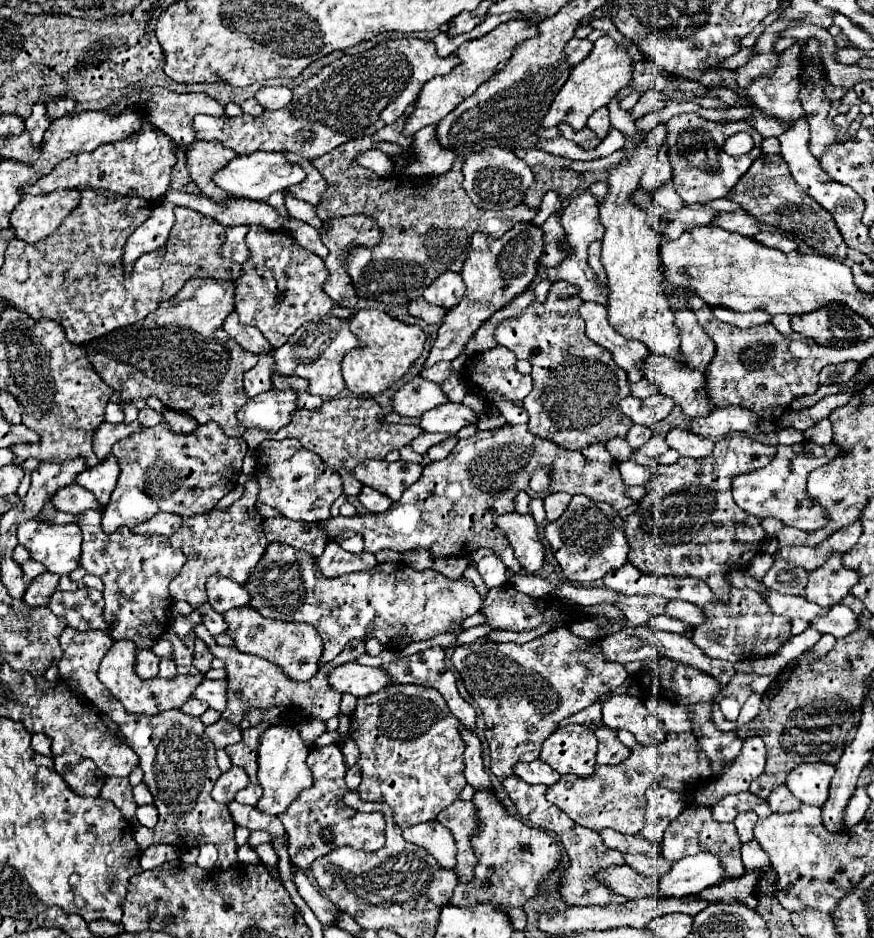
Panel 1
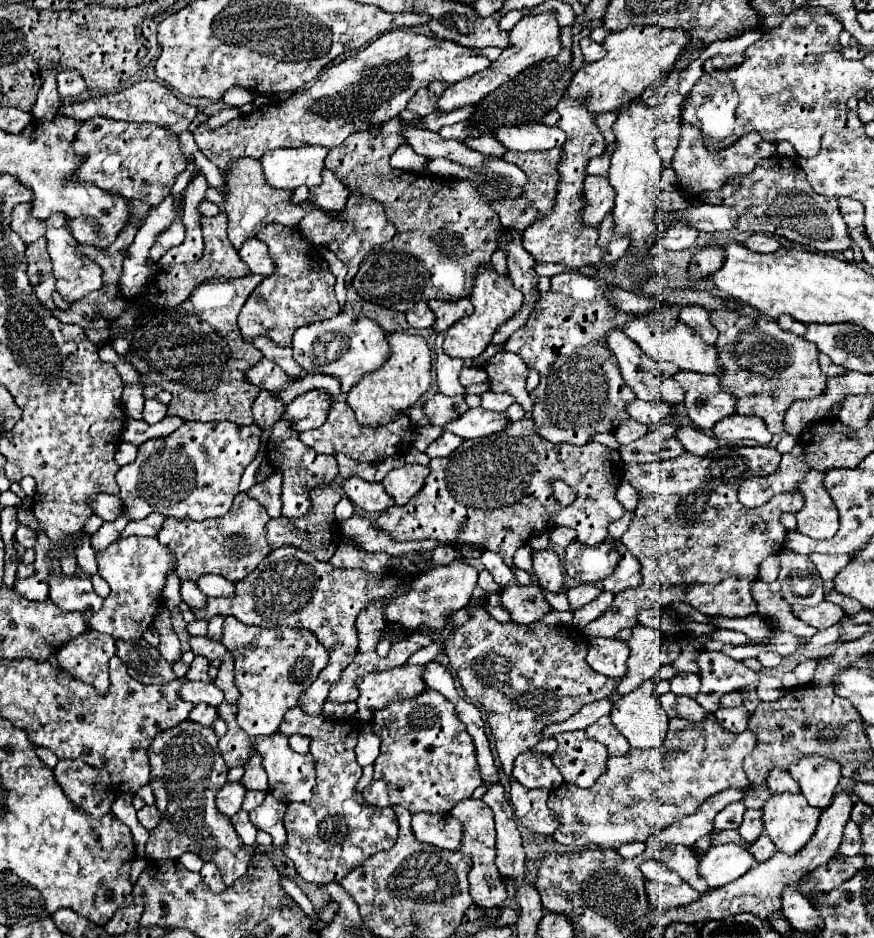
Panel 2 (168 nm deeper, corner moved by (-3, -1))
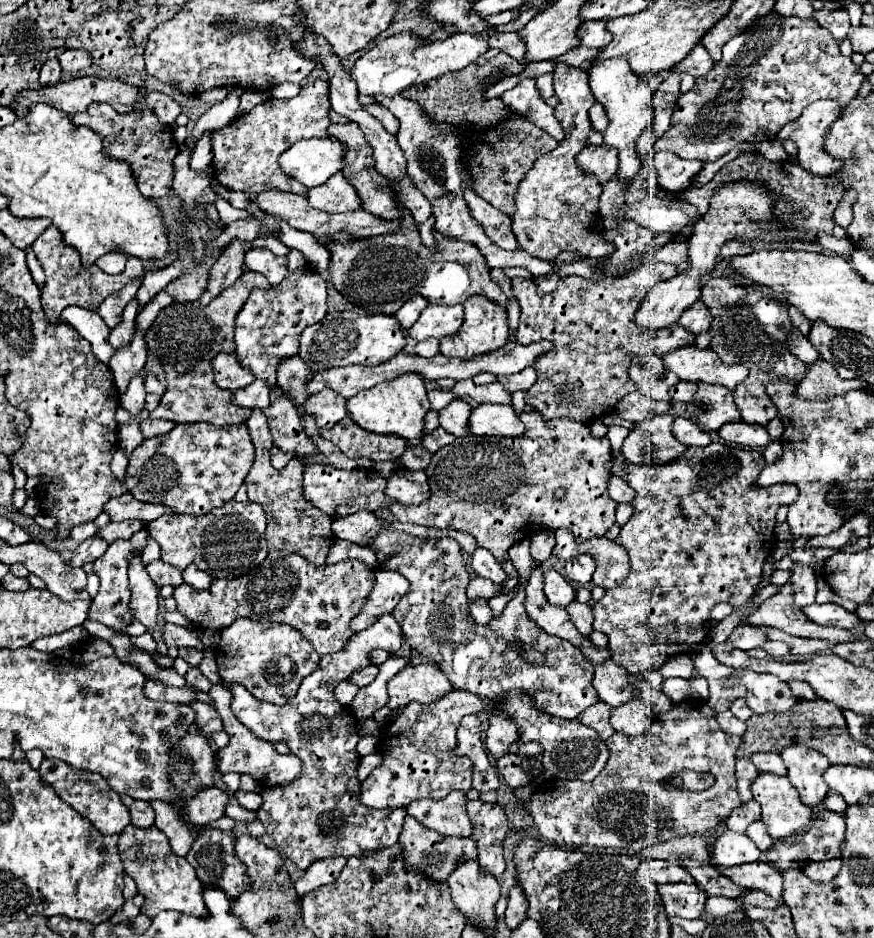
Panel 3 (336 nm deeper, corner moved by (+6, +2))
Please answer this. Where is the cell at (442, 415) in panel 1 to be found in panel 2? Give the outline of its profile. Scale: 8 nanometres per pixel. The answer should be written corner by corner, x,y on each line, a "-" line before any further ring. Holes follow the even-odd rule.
476,407
476,409
468,409
464,415
448,423
444,429
460,435
462,439
478,439
504,431
508,423
510,419
506,413
496,413
496,411
486,411
482,407

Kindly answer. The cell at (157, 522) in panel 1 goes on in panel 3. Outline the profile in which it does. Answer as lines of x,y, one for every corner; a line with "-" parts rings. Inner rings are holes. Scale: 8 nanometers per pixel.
123,520
123,522
109,522
105,528
101,528
97,534
107,540
107,544
111,544
117,538
129,538
131,534
135,534
137,530
145,528
145,524
141,520

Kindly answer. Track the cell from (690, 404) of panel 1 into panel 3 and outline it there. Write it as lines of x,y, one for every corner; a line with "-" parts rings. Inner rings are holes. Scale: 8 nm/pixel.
697,382
695,398
687,404
689,416
707,430
719,430
727,422
741,420
731,390
721,384

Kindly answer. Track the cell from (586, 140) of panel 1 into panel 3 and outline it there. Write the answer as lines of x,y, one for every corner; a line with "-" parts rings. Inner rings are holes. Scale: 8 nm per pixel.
557,64
553,74
555,96
559,98
555,118
559,120
565,138
555,150
543,154
523,178
515,196
517,212
513,216
513,234
517,236
521,250
539,260
555,260
561,252
577,252
585,258
607,258
615,252
615,246
603,238
603,228
599,226
597,202
601,188
595,180
583,178
575,164
575,156
587,146
587,138
593,130
589,108
595,104
595,98
589,88
589,74
565,64

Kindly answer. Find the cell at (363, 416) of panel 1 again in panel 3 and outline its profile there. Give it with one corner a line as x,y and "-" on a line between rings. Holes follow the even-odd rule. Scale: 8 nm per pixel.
349,416
333,428
319,430
319,436
333,442
349,458
369,458
373,462
397,460
405,450
405,440
395,434
375,434
359,428

